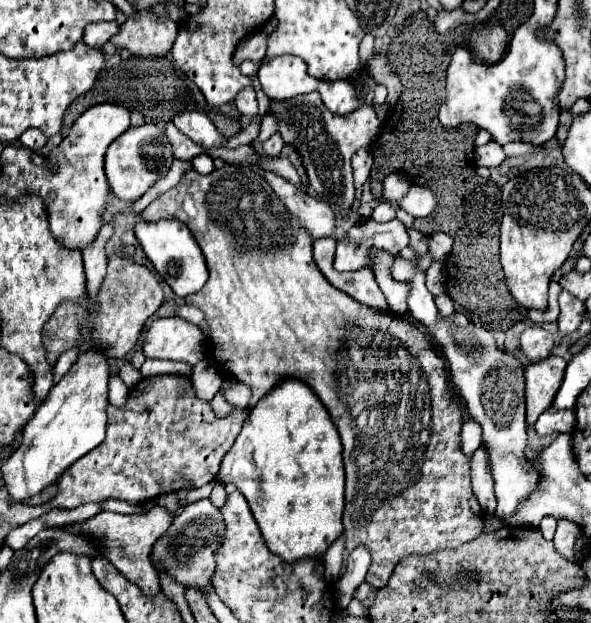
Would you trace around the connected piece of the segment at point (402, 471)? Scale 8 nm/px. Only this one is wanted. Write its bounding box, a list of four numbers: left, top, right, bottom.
[143,163,483,589]

